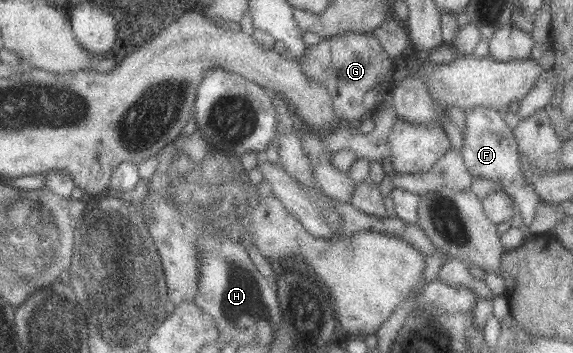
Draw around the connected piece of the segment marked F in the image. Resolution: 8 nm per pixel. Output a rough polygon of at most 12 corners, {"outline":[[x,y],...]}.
{"outline":[[464,111],[460,156],[473,179],[501,186],[523,228],[539,197],[502,113]]}

